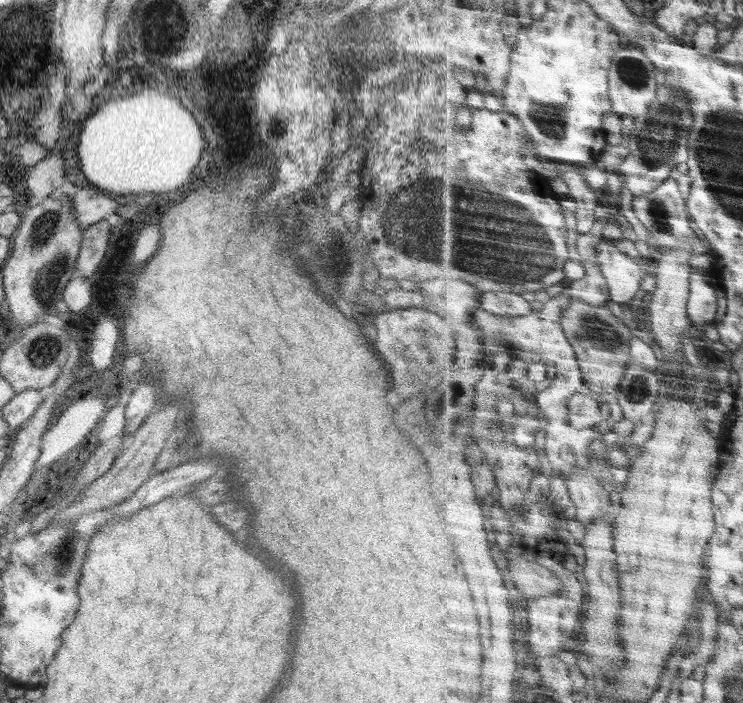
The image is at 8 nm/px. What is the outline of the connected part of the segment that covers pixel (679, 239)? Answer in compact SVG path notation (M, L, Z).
M669 178L654 192L638 196L634 200L634 210L636 210L636 216L642 218L642 223L649 231L650 238L656 250L678 248L678 246L682 246L682 244L688 242L691 246L694 246L693 252L698 254L698 256L706 253L706 246L704 246L703 240L694 232L692 224L690 224L689 208L682 192L680 192L678 180Z

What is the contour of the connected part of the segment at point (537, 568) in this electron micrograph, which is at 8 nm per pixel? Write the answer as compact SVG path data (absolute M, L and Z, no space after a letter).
M527 557L509 560L509 579L512 586L526 598L537 599L540 596L560 594L564 588L560 578L556 578L553 570L548 570L543 564L536 564L537 561L532 560Z

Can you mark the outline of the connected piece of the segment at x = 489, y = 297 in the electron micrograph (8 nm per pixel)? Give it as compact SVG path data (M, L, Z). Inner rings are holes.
M482 292L480 306L500 316L523 317L534 312L532 302L515 292Z

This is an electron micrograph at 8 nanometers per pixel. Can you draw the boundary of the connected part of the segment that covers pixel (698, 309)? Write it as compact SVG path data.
M694 272L691 278L691 298L689 316L694 325L702 332L707 322L715 322L719 313L718 289L711 281L706 280L702 272Z

